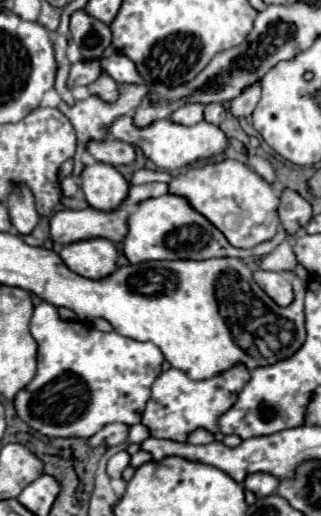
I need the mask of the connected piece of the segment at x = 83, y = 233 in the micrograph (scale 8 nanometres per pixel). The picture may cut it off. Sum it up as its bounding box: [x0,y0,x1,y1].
[51,207,129,245]

